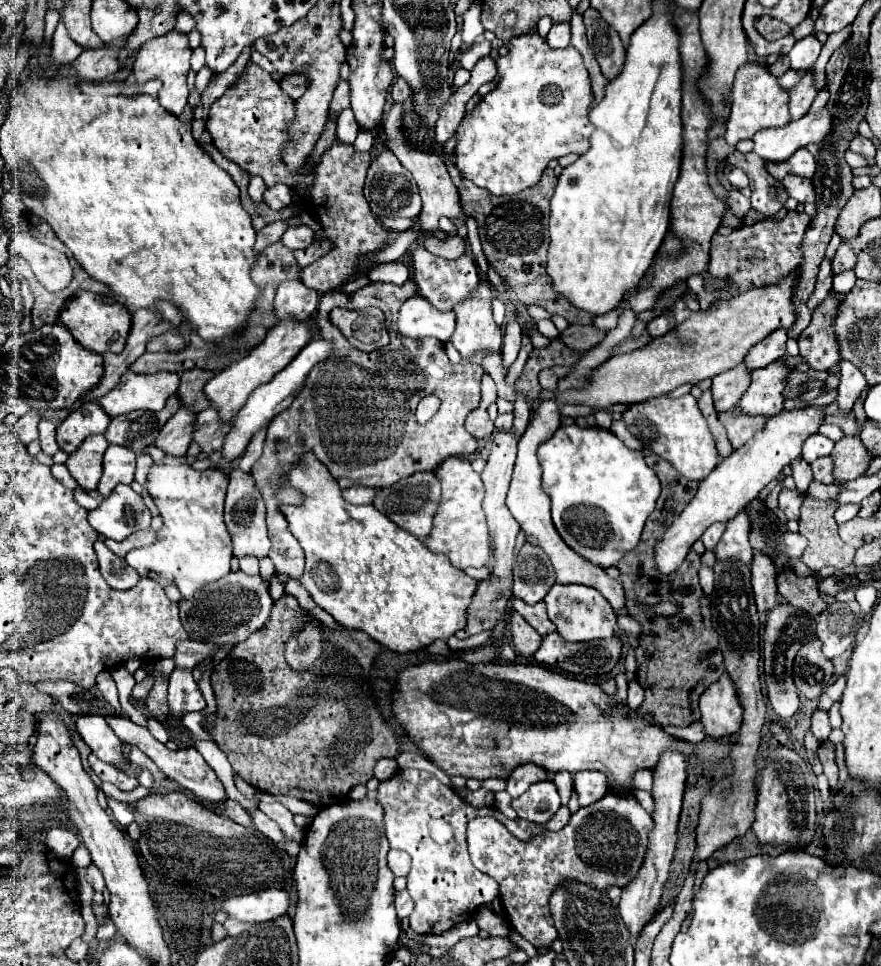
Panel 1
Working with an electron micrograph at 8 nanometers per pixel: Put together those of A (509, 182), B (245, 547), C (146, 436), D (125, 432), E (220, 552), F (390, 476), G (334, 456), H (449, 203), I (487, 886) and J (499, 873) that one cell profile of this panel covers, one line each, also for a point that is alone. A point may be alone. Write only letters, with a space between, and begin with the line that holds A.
A
B
C D
E
F G
H
I
J

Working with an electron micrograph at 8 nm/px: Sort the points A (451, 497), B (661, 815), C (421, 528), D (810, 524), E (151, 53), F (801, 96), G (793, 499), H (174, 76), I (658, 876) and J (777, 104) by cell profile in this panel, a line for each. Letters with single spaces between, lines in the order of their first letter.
A
B I
C
D
E H
F
G
J

